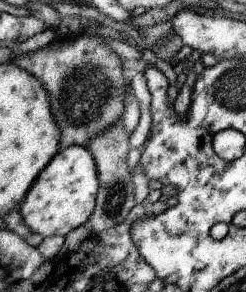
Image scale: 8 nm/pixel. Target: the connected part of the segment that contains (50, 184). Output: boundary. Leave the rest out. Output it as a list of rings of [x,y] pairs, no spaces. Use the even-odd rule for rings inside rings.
[[[79,144],[61,147],[51,161],[37,174],[27,193],[17,205],[24,224],[43,238],[64,238],[69,231],[87,221],[94,208],[98,188],[92,155]]]

